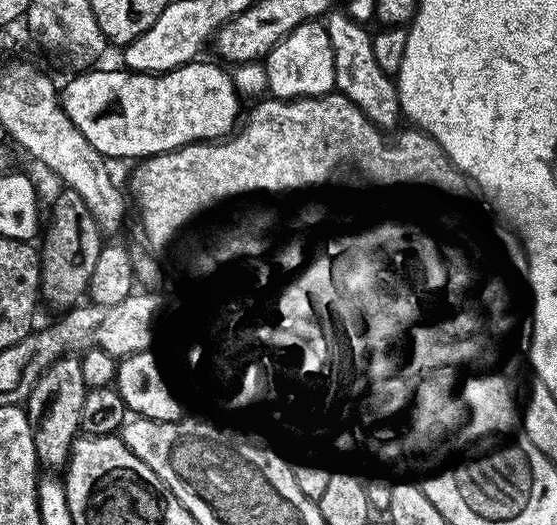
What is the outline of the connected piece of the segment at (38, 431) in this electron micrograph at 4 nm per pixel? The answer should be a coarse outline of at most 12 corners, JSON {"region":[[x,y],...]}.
{"region":[[59,358],[25,409],[40,467],[59,472],[81,434],[88,389]]}

